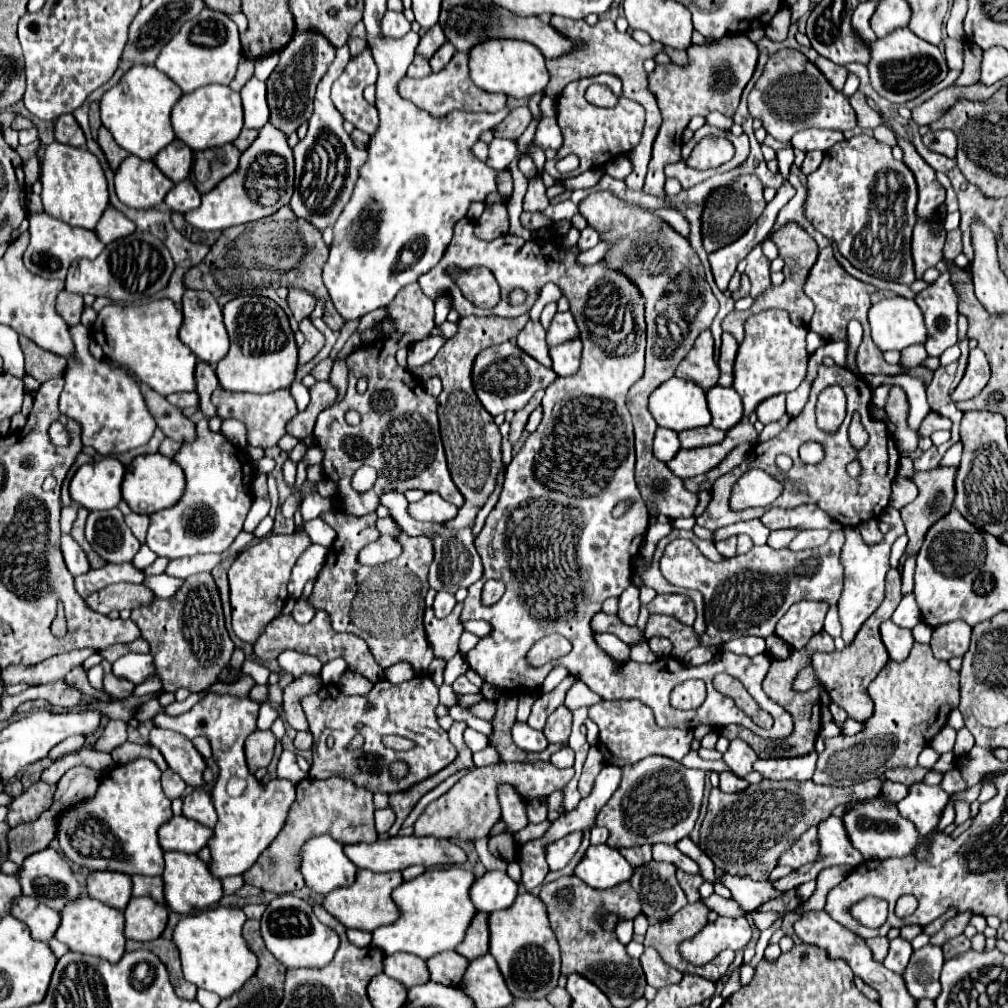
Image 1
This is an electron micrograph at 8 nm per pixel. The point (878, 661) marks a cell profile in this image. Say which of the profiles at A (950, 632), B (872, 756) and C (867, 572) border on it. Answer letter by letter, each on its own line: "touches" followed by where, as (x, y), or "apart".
A: apart
B: touches (871, 681)
C: touches (874, 610)

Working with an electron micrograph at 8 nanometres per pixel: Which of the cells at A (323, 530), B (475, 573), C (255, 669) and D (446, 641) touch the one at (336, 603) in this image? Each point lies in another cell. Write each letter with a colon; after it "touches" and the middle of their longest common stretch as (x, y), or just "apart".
A: touches (332, 527)
B: touches (432, 547)
C: apart
D: touches (425, 634)

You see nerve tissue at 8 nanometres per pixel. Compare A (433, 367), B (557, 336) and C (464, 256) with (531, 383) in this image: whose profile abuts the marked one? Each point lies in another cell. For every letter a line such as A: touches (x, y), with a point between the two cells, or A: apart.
A: touches (472, 378)
B: apart
C: touches (552, 382)

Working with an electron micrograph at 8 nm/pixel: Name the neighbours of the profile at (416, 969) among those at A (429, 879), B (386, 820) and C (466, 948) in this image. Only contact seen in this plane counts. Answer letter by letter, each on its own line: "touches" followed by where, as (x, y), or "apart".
A: touches (407, 952)
B: apart
C: apart

